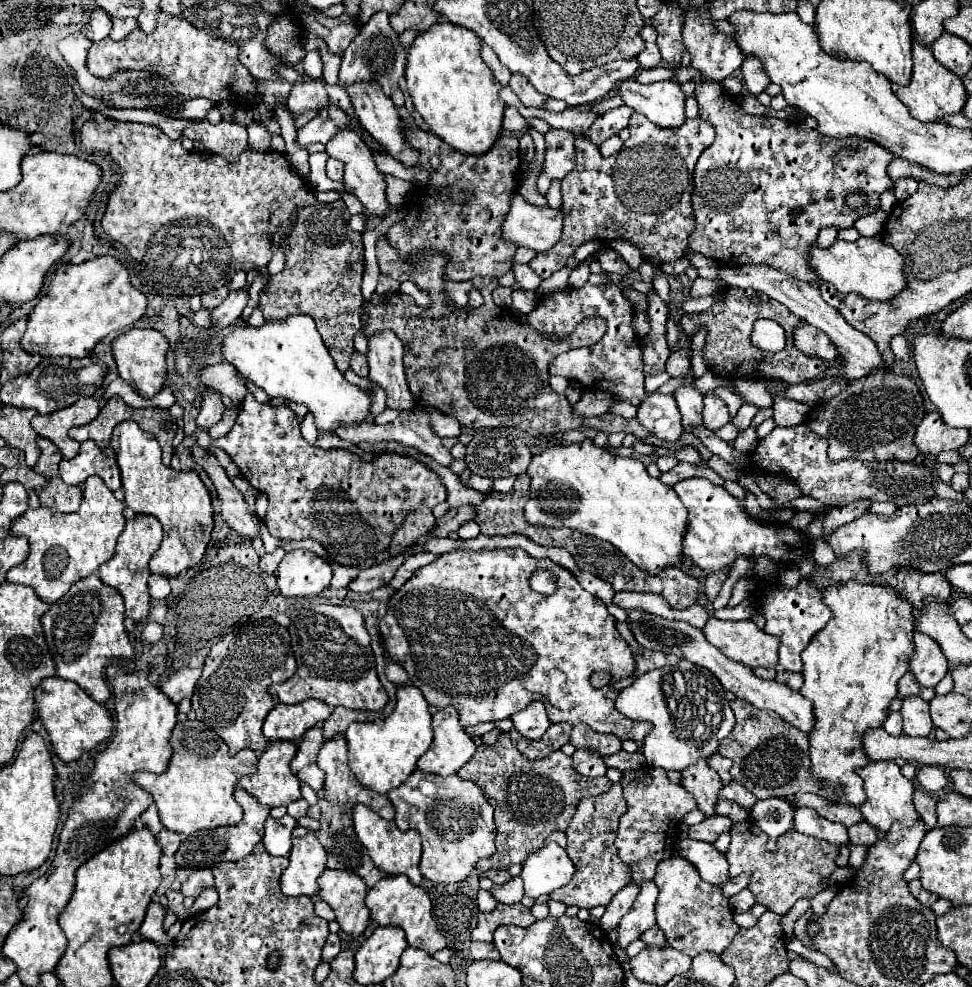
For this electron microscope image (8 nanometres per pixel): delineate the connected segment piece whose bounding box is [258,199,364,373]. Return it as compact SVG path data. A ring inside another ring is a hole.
M342 199L304 207L288 237L290 249L286 253L286 265L278 275L270 277L266 287L260 291L258 301L264 319L268 321L296 313L310 315L324 339L326 349L342 373L350 367L350 357L354 353L352 339L362 327L360 305L364 301L360 293L364 245L362 235L348 227L350 217L352 215Z

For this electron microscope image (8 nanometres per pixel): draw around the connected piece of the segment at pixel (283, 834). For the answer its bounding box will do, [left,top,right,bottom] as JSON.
[264,815,296,857]

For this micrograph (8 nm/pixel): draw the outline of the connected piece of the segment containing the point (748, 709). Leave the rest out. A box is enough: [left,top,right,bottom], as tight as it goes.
[718,699,838,803]

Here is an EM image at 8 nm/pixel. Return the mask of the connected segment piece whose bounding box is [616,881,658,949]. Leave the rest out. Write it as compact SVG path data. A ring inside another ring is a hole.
M644 881L640 885L640 893L638 899L634 901L632 909L622 917L620 925L618 925L618 945L626 949L634 939L638 939L646 929L650 929L652 925L656 925L654 919L654 903L658 897L658 889L654 885L654 881Z

